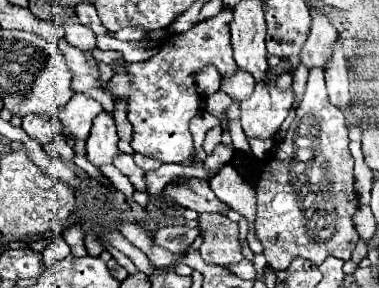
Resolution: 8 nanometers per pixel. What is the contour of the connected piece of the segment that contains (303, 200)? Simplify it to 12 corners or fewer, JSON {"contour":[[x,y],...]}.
{"contour":[[312,68],[256,184],[270,268],[350,260],[346,118]]}

